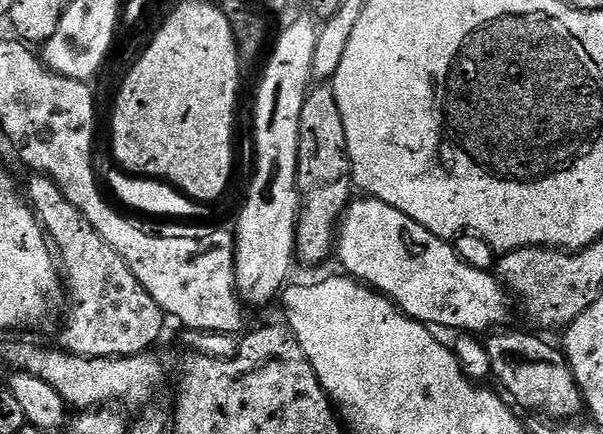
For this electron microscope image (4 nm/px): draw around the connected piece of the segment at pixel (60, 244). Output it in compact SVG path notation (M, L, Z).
M34 173L32 177L27 201L59 255L67 302L69 298L69 311L56 345L68 354L84 358L130 358L152 351L165 330L167 315L151 300L151 292L139 284L135 272L127 268L123 256L119 256L119 252L91 228L87 216L67 200L61 186L46 174Z

